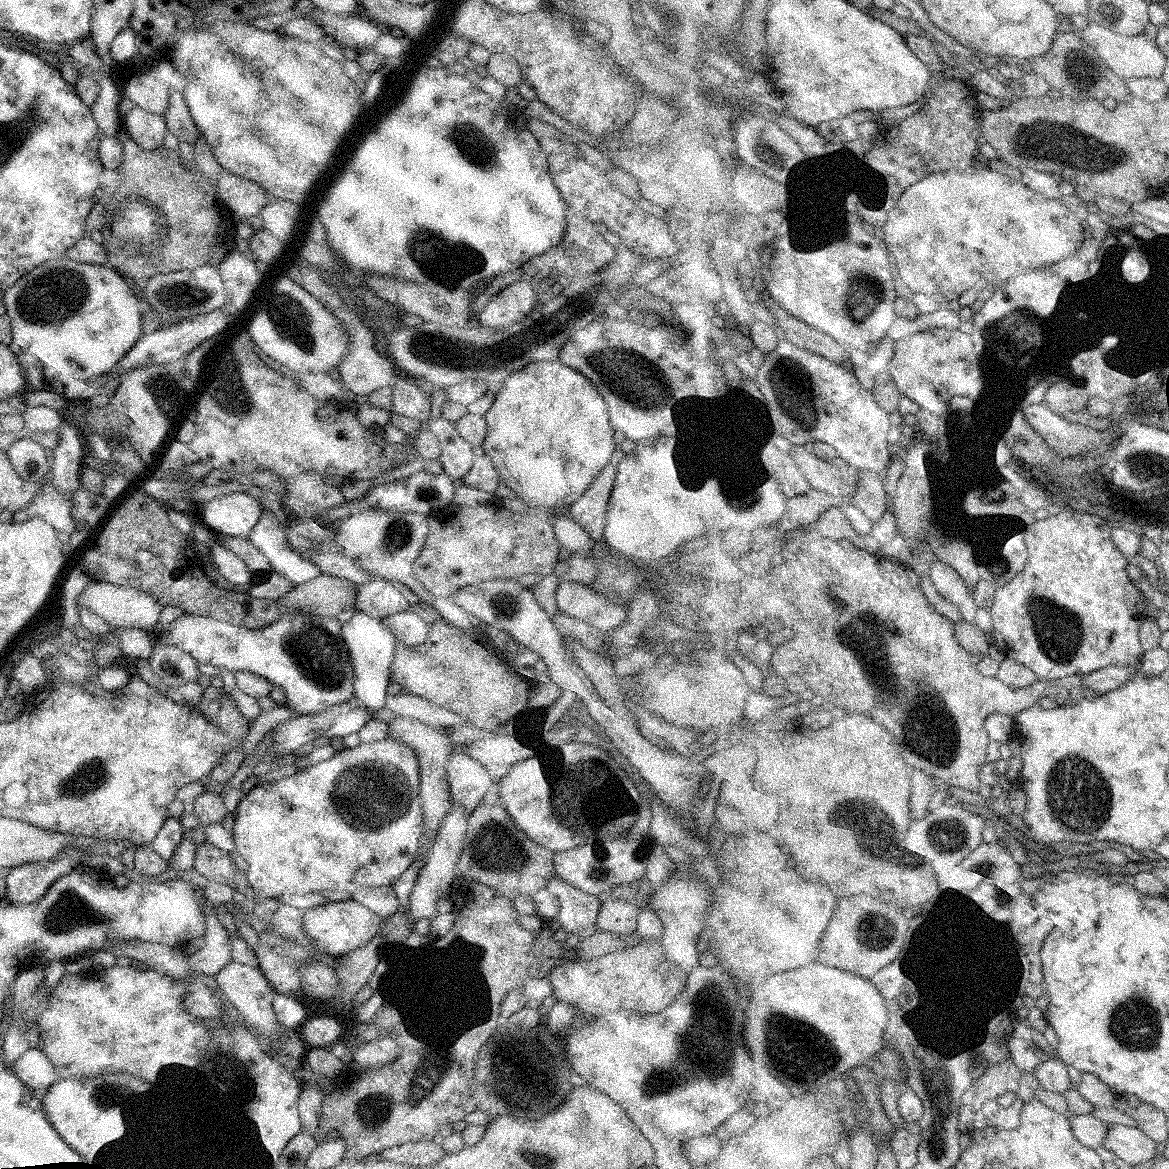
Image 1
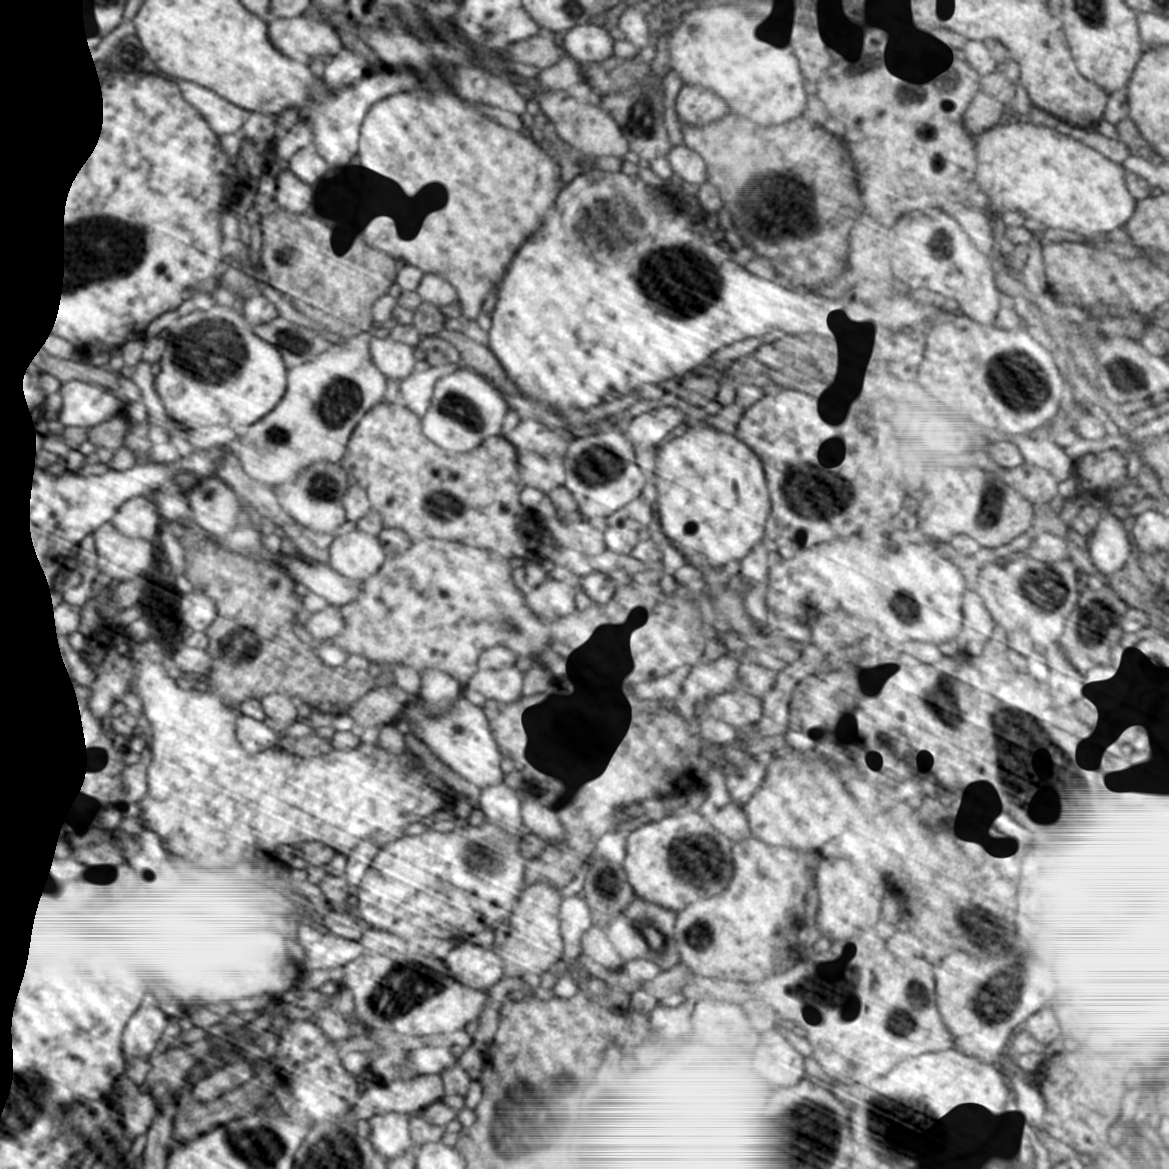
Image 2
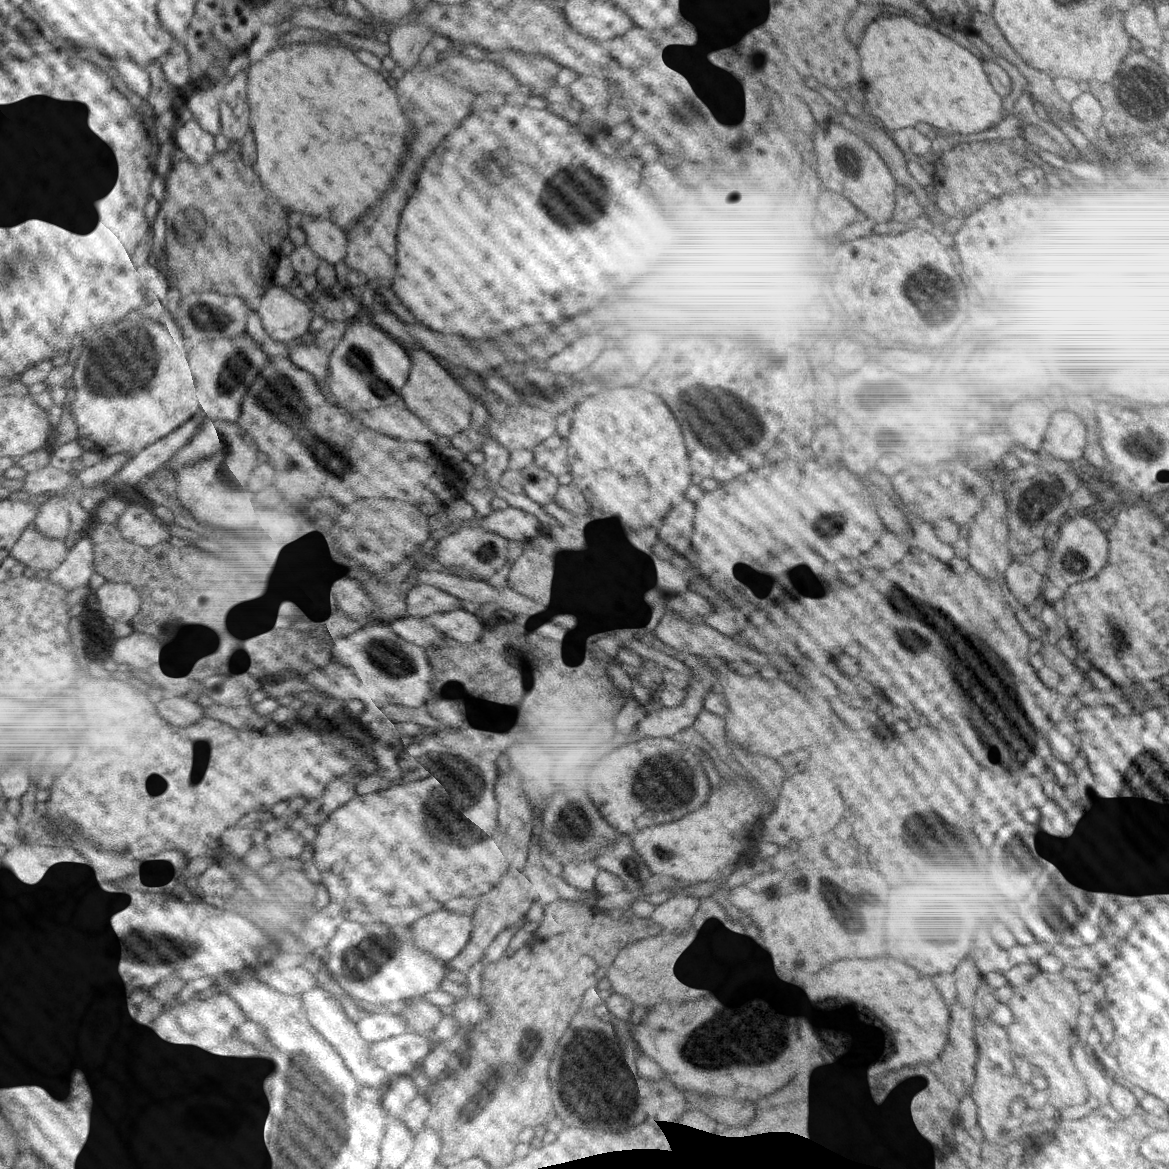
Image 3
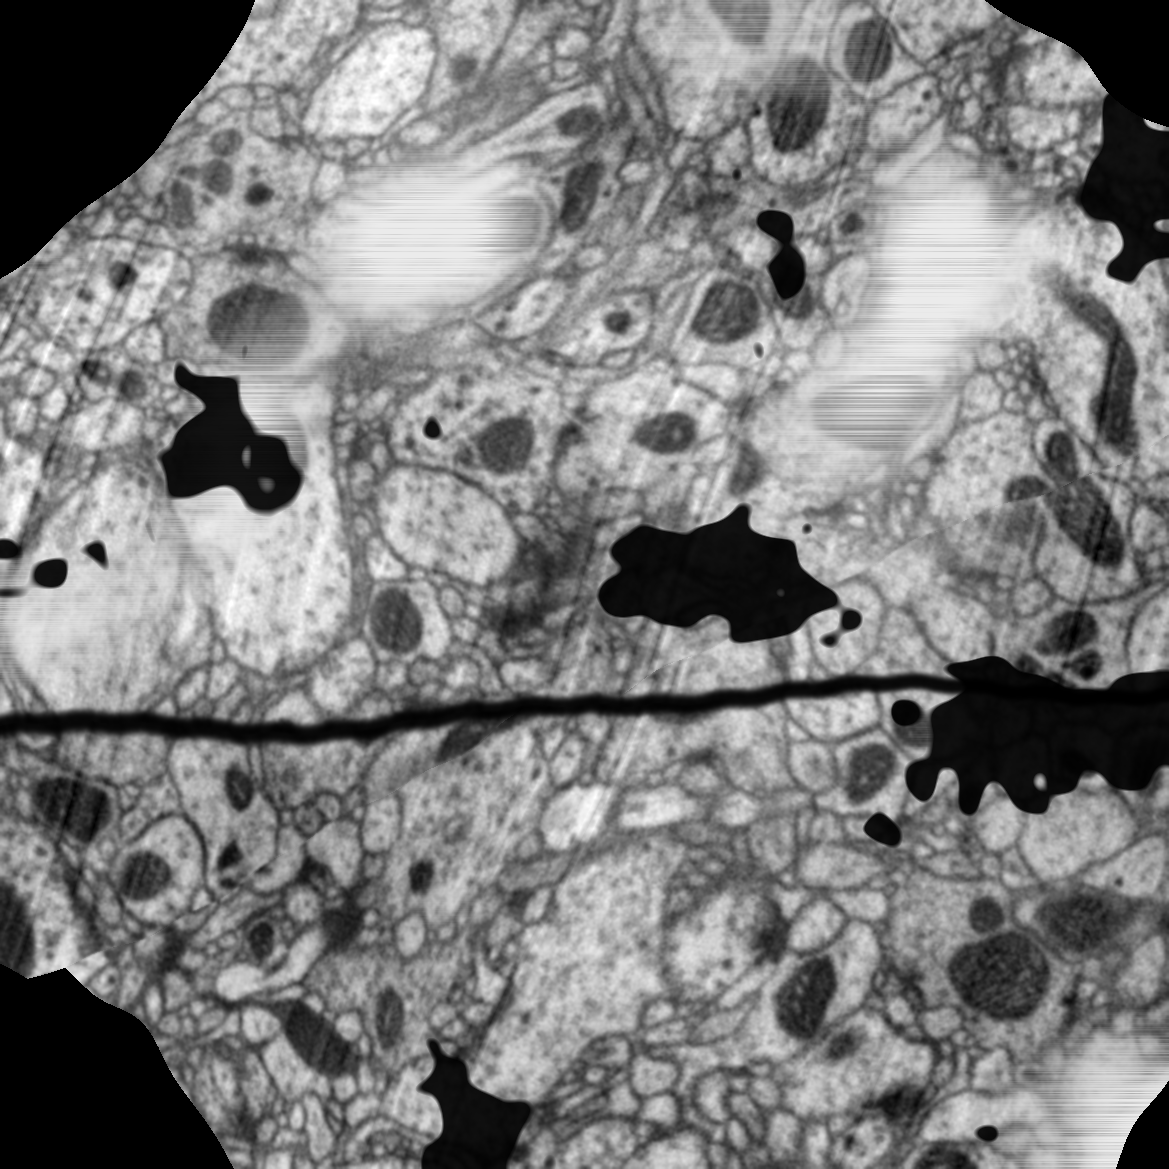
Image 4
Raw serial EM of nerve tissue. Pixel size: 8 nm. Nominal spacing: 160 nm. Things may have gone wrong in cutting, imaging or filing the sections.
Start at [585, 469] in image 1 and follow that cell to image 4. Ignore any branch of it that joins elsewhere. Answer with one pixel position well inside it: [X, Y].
[450, 524]

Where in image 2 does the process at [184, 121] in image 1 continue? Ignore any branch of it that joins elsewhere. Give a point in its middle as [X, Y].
[194, 32]

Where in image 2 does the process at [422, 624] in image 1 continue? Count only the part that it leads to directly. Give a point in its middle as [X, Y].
[505, 686]

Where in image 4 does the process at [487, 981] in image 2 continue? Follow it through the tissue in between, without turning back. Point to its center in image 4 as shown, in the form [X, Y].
[819, 923]

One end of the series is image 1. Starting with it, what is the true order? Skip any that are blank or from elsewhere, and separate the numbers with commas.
1, 3, 2, 4

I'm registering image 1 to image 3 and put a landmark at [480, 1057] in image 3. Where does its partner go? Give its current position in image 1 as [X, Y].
[394, 1041]

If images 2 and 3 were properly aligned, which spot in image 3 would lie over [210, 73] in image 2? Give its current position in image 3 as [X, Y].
[106, 33]

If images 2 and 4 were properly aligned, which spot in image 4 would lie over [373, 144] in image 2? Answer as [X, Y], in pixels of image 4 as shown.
[26, 669]

